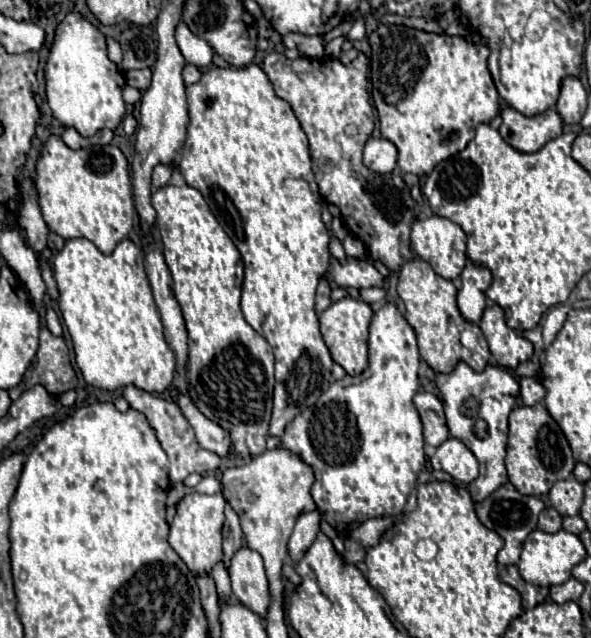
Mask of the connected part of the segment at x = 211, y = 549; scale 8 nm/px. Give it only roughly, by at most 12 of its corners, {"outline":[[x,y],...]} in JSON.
{"outline":[[185,494],[169,544],[191,572],[223,558],[223,494]]}

